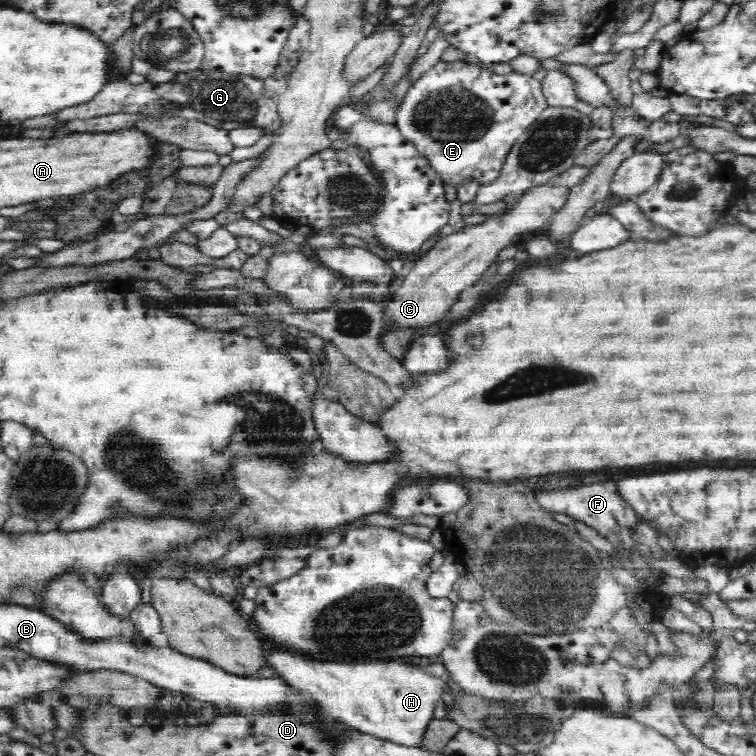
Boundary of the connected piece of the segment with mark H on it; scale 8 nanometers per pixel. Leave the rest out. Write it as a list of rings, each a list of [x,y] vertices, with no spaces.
[[[259,635],[258,643],[262,649],[262,666],[272,668],[284,685],[320,703],[328,717],[358,728],[360,733],[397,744],[419,747],[426,726],[433,719],[435,705],[448,687],[444,679],[400,662],[312,660]]]

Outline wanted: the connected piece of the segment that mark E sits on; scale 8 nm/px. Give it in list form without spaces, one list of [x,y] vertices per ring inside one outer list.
[[[441,60],[412,81],[399,106],[396,126],[414,144],[418,154],[430,163],[440,183],[458,191],[466,188],[465,184],[469,182],[476,183],[479,188],[494,182],[500,176],[504,161],[518,137],[548,108],[550,106],[542,94],[540,81],[532,75],[514,71],[498,75],[475,61]]]

